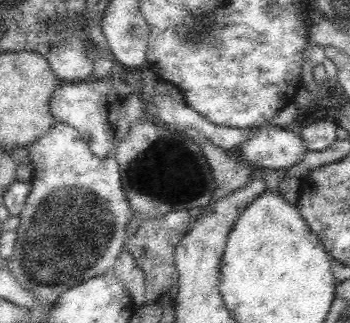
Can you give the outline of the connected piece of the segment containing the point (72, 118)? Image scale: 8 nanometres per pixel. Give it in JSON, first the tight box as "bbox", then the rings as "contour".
{"bbox":[50,76,127,159],"contour":[[[114,76],[92,77],[81,82],[64,82],[55,88],[50,100],[50,111],[54,121],[76,128],[93,155],[101,159],[111,156],[111,152],[116,152],[118,142],[114,139],[115,129],[127,96],[118,92],[114,84]]]}

